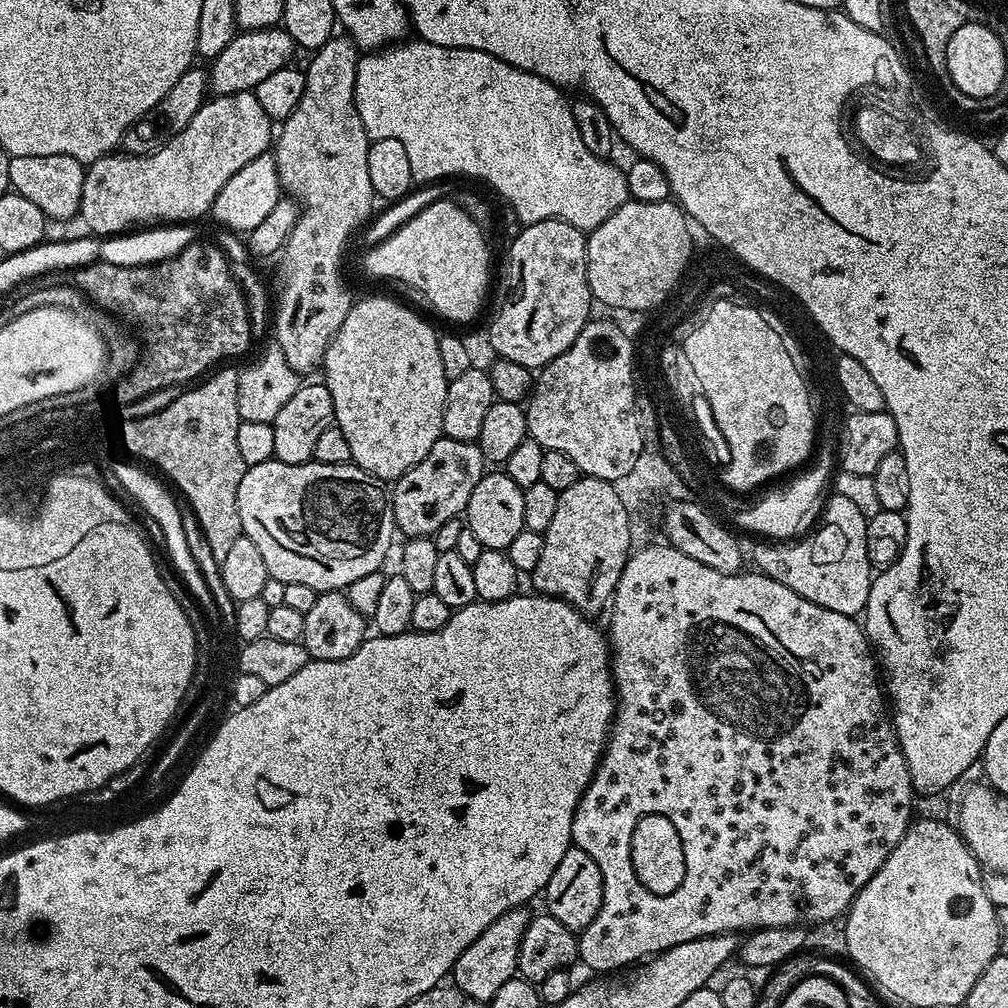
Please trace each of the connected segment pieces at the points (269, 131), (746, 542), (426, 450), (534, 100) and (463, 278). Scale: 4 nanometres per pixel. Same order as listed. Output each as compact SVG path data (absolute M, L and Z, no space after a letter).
M255 91L239 92L229 96L212 96L211 99L200 107L198 114L194 114L194 118L190 118L190 126L186 126L186 130L182 130L182 134L178 134L169 144L162 146L156 152L150 153L149 156L130 156L127 154L116 156L117 154L105 154L87 165L84 181L82 182L82 202L80 203L78 213L79 219L84 219L84 224L88 227L85 229L91 235L101 238L118 236L133 230L147 230L157 226L196 222L199 216L207 217L211 213L214 198L218 198L218 190L222 190L222 186L226 186L226 182L230 182L230 178L234 178L234 174L238 174L238 170L242 170L242 166L246 166L246 162L254 162L254 158L258 158L263 152L269 151L273 140L274 121L268 117L266 110L262 110L262 105L258 103Z
M832 494L827 497L822 519L803 538L792 543L744 538L739 543L743 559L755 571L782 582L782 586L790 586L794 594L802 594L802 598L826 606L826 610L856 618L864 611L874 579L866 548L867 524L868 518L849 498Z
M368 296L353 303L346 322L338 326L338 334L334 334L326 350L322 382L330 390L330 398L334 398L335 427L342 430L350 445L352 463L363 472L369 472L375 480L394 482L422 462L422 458L430 454L430 446L441 438L449 380L438 355L439 341L438 332L406 305L388 296Z
M408 38L397 42L387 48L371 51L364 54L356 61L356 77L354 78L354 102L358 106L358 118L362 118L362 126L366 130L369 141L382 138L394 138L402 142L406 155L410 157L410 174L417 185L425 186L445 178L459 178L458 176L473 176L476 180L485 180L506 203L512 207L514 215L520 219L521 225L542 222L543 220L565 220L581 230L591 230L602 226L618 206L622 206L630 197L626 178L621 169L616 169L611 159L595 156L586 150L582 143L582 134L578 134L578 126L574 123L572 106L567 96L556 85L536 72L527 72L515 68L513 64L502 62L494 54L486 54L482 50L469 48L447 48L434 46L430 42L419 38Z
M455 199L438 200L382 243L369 247L364 264L372 276L417 288L446 319L472 320L488 292L488 244L484 232Z

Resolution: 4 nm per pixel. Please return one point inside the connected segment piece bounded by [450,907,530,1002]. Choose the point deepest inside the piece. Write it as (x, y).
(489, 961)

